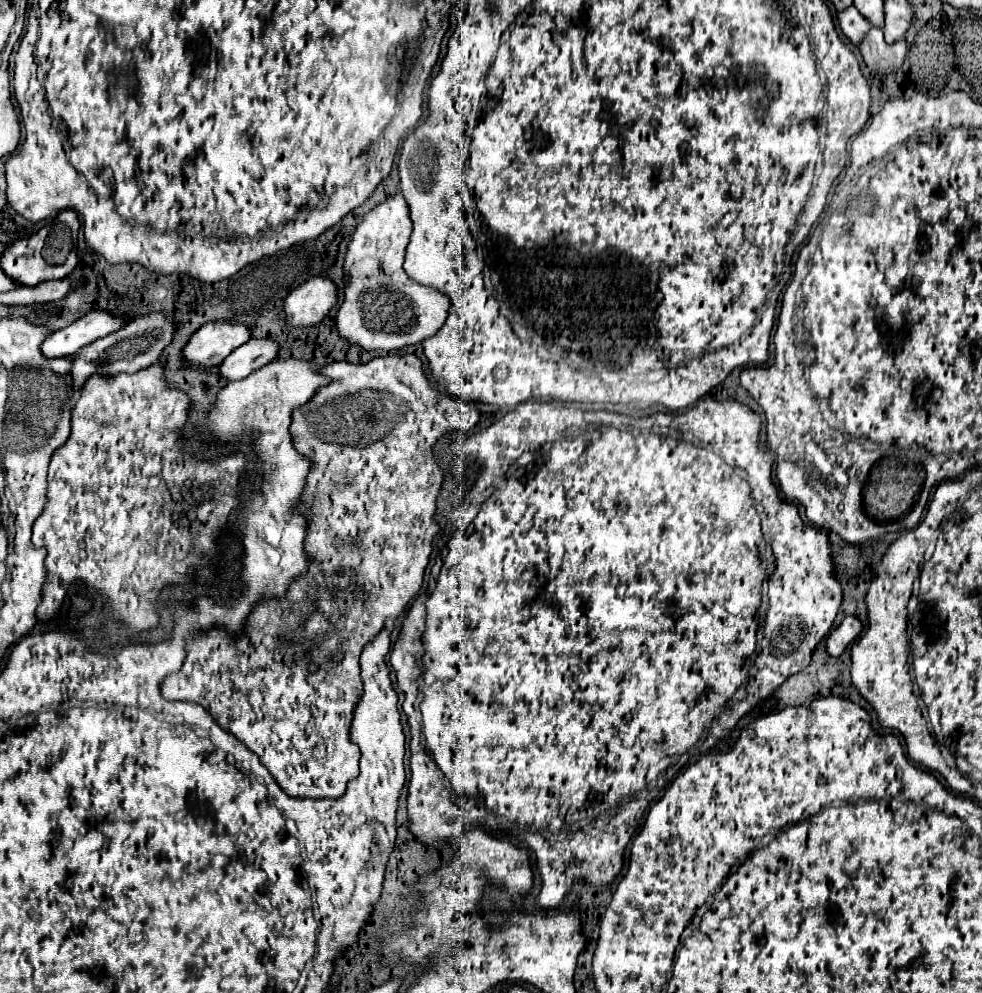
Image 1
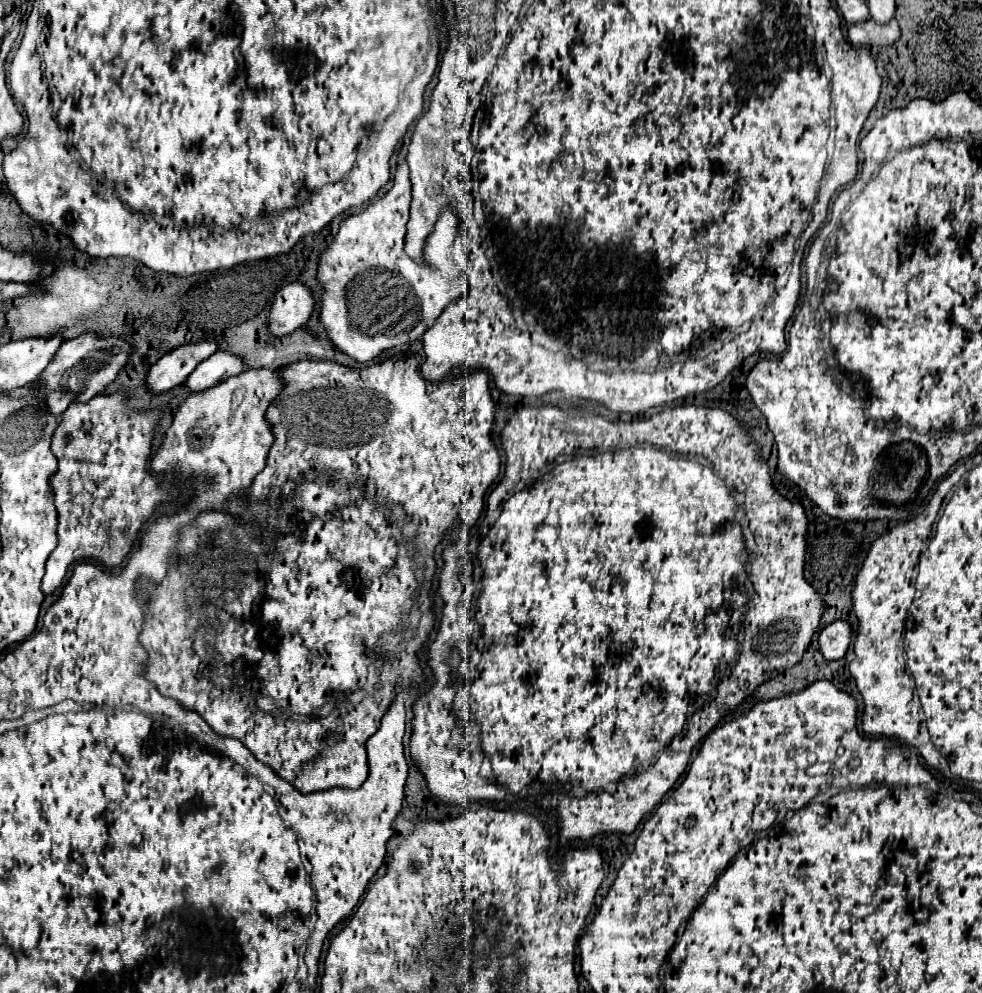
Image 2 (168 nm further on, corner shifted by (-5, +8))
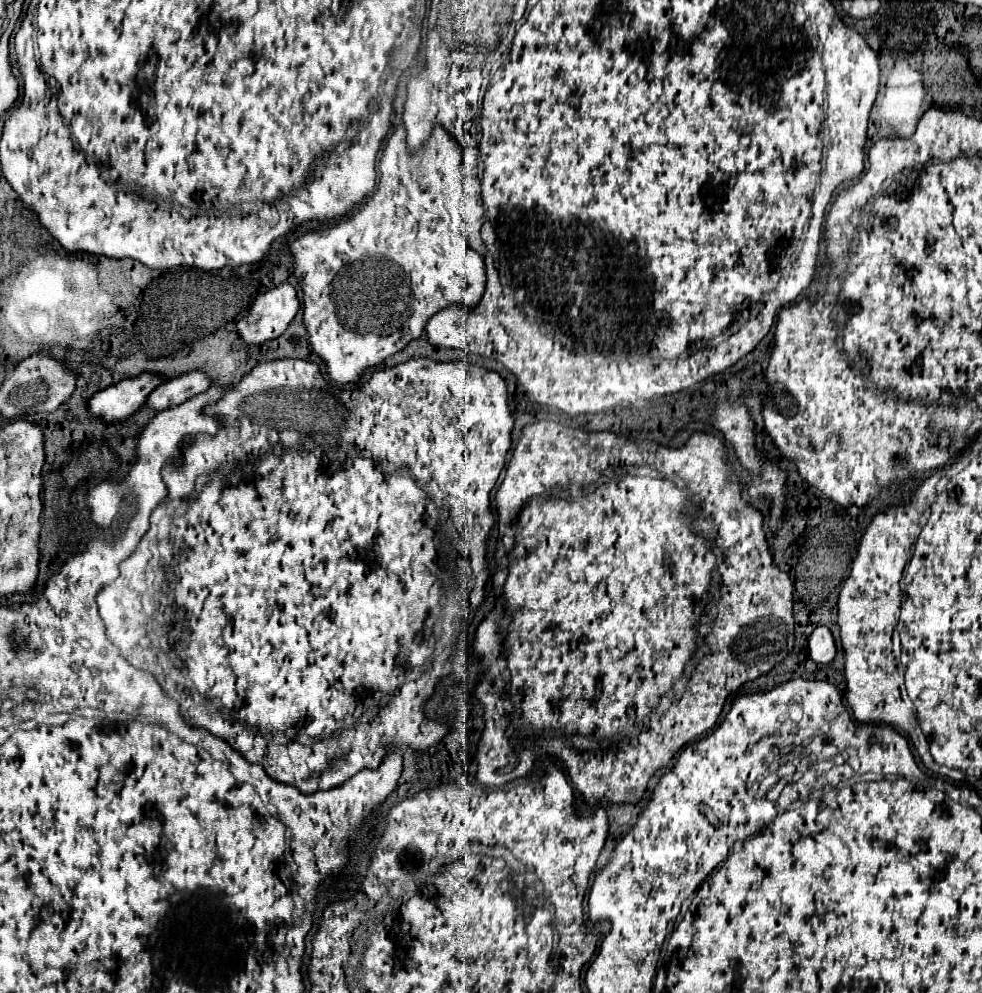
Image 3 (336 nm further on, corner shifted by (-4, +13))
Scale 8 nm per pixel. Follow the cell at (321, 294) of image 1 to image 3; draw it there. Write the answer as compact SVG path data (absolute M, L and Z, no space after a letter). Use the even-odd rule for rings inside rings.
M281 283L255 299L249 315L237 323L239 335L247 343L277 339L297 315L299 305L295 287L291 283Z

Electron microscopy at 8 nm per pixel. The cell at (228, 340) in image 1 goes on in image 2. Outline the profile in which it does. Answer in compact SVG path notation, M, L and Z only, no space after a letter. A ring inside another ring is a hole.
M198 342L198 344L188 344L182 348L176 348L168 352L164 358L160 358L146 376L146 382L150 386L148 392L152 394L162 394L172 390L174 386L182 384L188 374L208 356L216 352L214 342Z

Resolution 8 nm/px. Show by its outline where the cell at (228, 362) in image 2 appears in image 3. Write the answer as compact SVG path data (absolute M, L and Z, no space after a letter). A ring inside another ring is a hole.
M193 369L187 371L179 377L173 377L169 381L165 381L163 385L159 385L147 399L147 405L155 411L163 411L167 407L175 407L183 401L187 401L189 397L195 397L203 391L207 391L211 387L211 377L205 371Z

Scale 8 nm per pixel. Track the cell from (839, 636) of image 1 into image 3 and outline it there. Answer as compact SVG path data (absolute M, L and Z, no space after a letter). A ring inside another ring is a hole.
M821 625L811 633L809 653L811 653L811 659L819 665L827 665L827 663L833 661L833 657L837 653L837 647L835 647L835 639L833 639L831 629Z

